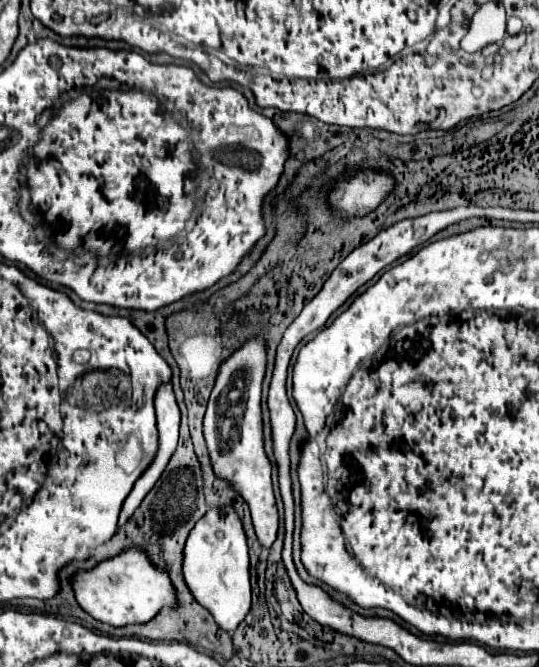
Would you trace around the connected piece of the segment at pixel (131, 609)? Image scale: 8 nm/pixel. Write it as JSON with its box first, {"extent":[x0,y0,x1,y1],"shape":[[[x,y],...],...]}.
{"extent":[70,553,178,627],"shape":[[[118,553],[112,559],[104,559],[90,571],[76,571],[70,579],[76,603],[92,615],[96,621],[112,627],[126,627],[132,623],[148,623],[162,609],[176,609],[178,597],[170,575],[162,575],[146,557],[136,553]]]}

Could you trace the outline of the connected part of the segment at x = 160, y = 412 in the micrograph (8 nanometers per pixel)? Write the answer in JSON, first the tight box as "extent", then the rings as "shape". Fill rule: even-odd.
{"extent":[120,383,180,523],"shape":[[[166,383],[158,389],[154,405],[156,405],[156,427],[158,427],[158,451],[156,451],[152,463],[146,467],[146,471],[134,483],[134,489],[130,491],[130,495],[126,497],[126,503],[120,513],[120,523],[126,523],[126,519],[138,507],[138,503],[142,503],[142,499],[150,491],[152,483],[158,479],[158,475],[162,475],[162,471],[164,471],[166,463],[170,461],[170,455],[174,453],[174,447],[178,443],[180,409],[176,405],[170,383]]]}

